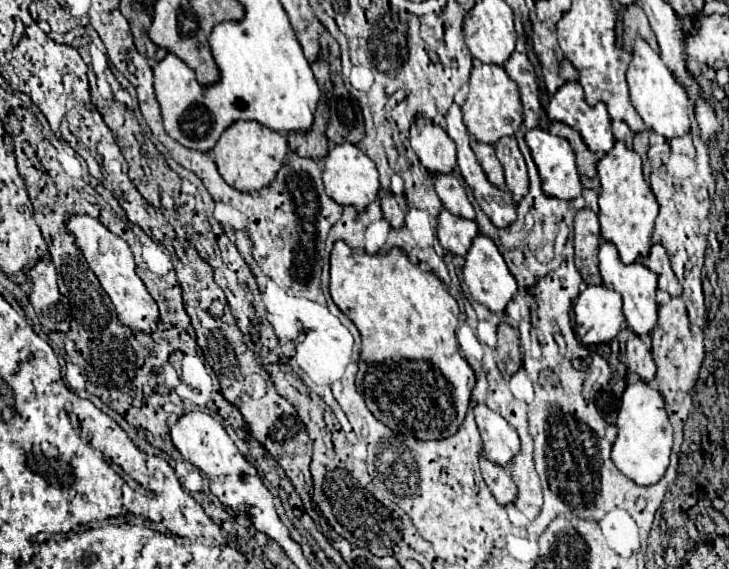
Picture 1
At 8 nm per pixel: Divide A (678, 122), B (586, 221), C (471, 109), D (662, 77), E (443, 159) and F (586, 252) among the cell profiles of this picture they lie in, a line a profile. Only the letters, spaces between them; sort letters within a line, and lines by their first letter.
A D
B F
C
E

